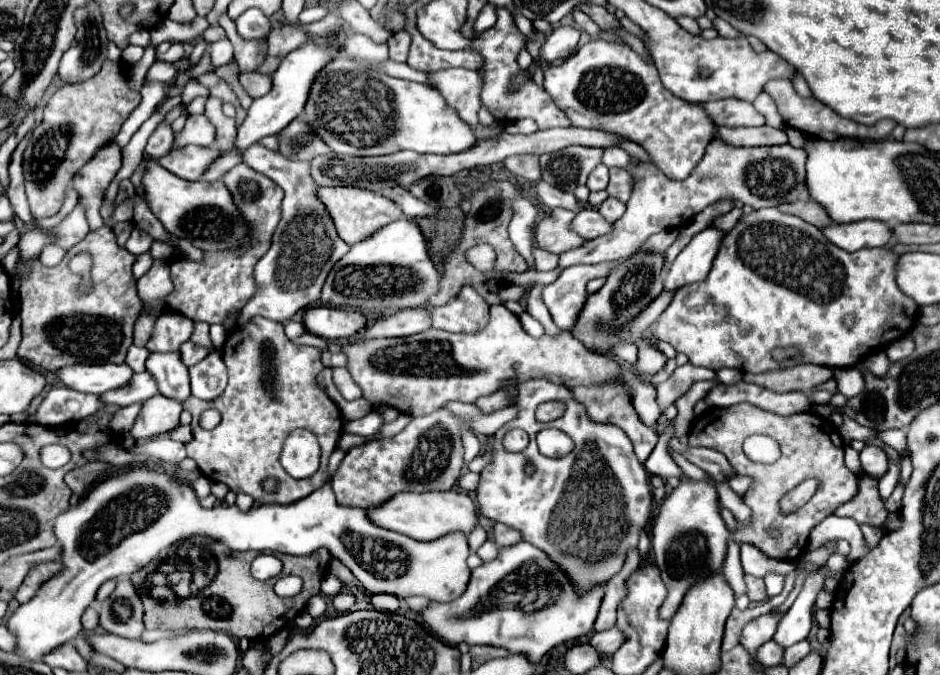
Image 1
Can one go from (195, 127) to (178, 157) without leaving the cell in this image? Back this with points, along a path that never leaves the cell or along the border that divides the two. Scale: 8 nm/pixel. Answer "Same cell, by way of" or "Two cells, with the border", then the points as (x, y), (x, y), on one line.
Two cells, with the border (173, 147), (184, 148), (184, 146), (189, 145), (203, 147), (214, 146)

